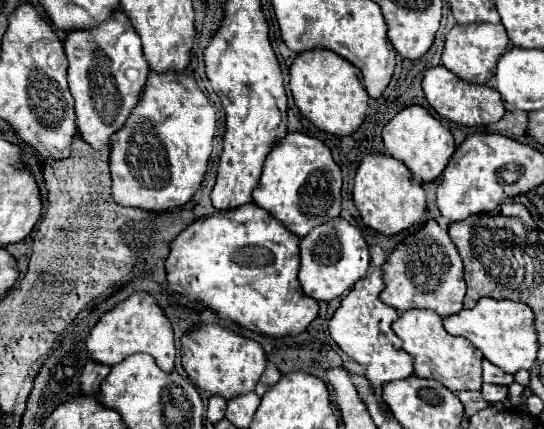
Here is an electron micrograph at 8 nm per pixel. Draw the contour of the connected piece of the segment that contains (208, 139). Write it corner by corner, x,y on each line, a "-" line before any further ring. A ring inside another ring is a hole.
151,73
135,111
125,127
111,137
113,201
143,211
167,211
189,203
207,171
215,121
215,109
193,77

